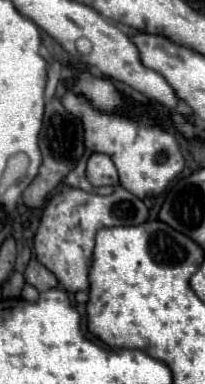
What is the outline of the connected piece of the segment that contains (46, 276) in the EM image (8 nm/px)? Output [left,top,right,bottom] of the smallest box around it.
[24,259,58,291]

